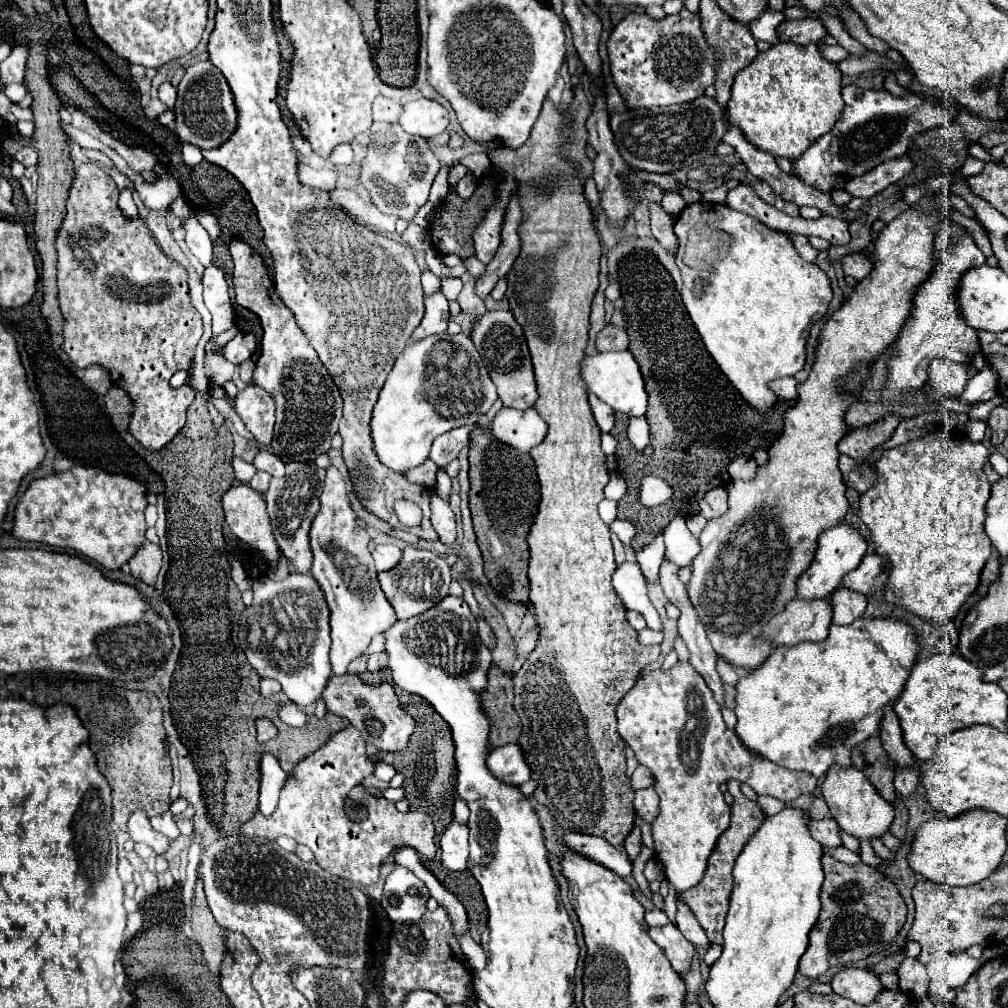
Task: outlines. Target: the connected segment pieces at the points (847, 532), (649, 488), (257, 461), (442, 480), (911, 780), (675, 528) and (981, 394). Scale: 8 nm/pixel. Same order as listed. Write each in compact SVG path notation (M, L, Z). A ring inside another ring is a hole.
M842 521L836 527L830 527L824 533L820 533L816 557L814 557L812 565L808 567L808 571L800 577L798 595L796 597L798 599L818 599L818 597L828 597L830 593L834 593L840 587L844 575L848 575L850 571L854 571L860 565L862 557L866 555L866 547L868 547L866 537L862 537L846 521Z
M646 477L642 481L642 487L640 487L640 503L642 505L648 505L648 507L662 505L670 495L672 495L672 489L668 487L668 483L664 479Z
M258 451L258 455L254 457L254 465L256 469L262 469L266 473L270 473L272 477L282 477L284 475L284 463L272 453L272 451Z
M444 469L438 471L438 483L436 483L436 493L440 499L450 501L450 491L452 491L452 479L446 475Z
M908 767L908 769L898 769L896 771L896 779L894 779L894 787L900 795L910 795L916 785L918 785L918 777L920 777L920 769L916 767Z
M684 517L673 519L663 532L665 544L665 557L668 561L676 563L678 567L690 565L692 559L700 553L698 539L686 527ZM682 549L682 553L680 553Z
M986 365L982 371L978 371L976 377L972 377L966 383L964 391L956 397L956 401L970 405L976 401L988 401L996 395L998 395L998 373L990 365Z

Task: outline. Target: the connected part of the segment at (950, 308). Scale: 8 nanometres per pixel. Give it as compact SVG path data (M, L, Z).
M960 227L958 237L948 245L948 255L939 265L936 265L932 277L918 289L914 297L912 319L900 331L900 339L894 355L888 361L888 393L884 395L886 403L892 403L892 393L900 393L900 389L910 389L926 383L926 367L936 357L954 357L954 361L970 365L974 355L980 351L978 331L972 329L966 319L960 315L956 293L960 287L960 277L974 267L986 263L984 253L978 249L972 233Z

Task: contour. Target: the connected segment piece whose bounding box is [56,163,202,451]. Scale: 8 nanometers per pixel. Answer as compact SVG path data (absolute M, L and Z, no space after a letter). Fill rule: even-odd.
M84 163L76 169L72 185L70 185L70 193L66 199L66 215L62 219L60 231L56 235L56 251L58 251L58 299L60 299L60 309L62 315L66 319L64 325L64 351L66 355L72 359L72 363L80 369L86 369L90 365L102 365L110 371L110 377L114 381L114 385L122 387L130 399L134 401L134 415L130 421L130 431L132 435L150 451L162 449L186 423L186 411L190 407L190 403L194 401L194 391L190 387L180 387L180 389L172 389L170 387L170 377L178 371L178 369L188 369L192 357L194 357L194 349L202 337L202 317L200 313L194 309L192 299L190 299L190 291L188 291L188 269L182 267L178 261L172 261L158 245L156 245L156 237L154 233L148 229L146 221L136 217L136 219L128 219L122 209L118 207L118 187L112 181L112 177L100 167L100 165L90 165Z

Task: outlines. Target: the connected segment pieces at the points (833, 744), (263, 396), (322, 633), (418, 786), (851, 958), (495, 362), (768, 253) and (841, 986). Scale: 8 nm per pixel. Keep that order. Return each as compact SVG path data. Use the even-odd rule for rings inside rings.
M858 617L852 625L830 625L830 635L820 643L776 647L756 671L744 675L736 685L736 733L748 749L786 769L810 771L816 777L824 777L832 765L848 769L852 749L880 733L884 707L902 693L918 651L918 633L896 617Z
M250 383L234 399L234 409L260 445L270 445L274 429L274 401L264 389Z
M290 573L284 581L258 579L252 591L254 605L240 619L240 645L248 663L260 677L276 679L298 707L312 705L332 675L328 659L330 609L320 585L310 573Z
M396 689L396 695L402 703L402 707L416 717L418 727L416 733L412 735L412 745L404 751L398 753L380 753L380 759L376 761L386 761L390 763L396 771L400 771L406 779L404 779L404 791L406 791L406 799L410 803L412 811L424 811L432 817L434 827L436 827L436 835L440 837L446 827L452 823L452 809L454 809L454 801L456 801L456 761L454 761L454 745L452 745L452 733L448 729L448 723L438 717L434 713L434 709L428 705L428 701L424 701L418 695L410 695L404 689Z
M830 855L822 857L824 865L824 885L820 891L820 917L810 933L810 943L800 959L798 971L808 979L818 979L830 967L842 967L854 963L856 959L866 959L870 955L888 949L906 923L906 905L896 889L896 885L868 867L866 863L846 865Z
M498 309L498 311L486 311L472 329L472 341L482 357L484 367L488 369L488 375L492 377L498 397L506 407L512 409L528 409L536 403L536 381L534 381L534 367L530 359L530 351L526 345L526 337L518 321L510 311Z
M700 201L684 207L674 225L674 233L680 241L676 265L684 279L680 293L682 303L720 371L748 405L760 417L766 417L766 413L780 401L768 383L780 377L792 377L806 365L810 325L828 313L832 301L830 279L818 265L806 263L782 231L770 229L754 217L726 205Z
M844 969L836 973L832 981L834 993L842 997L850 997L854 1003L870 1005L876 1001L876 997L882 993L880 979L866 969Z

